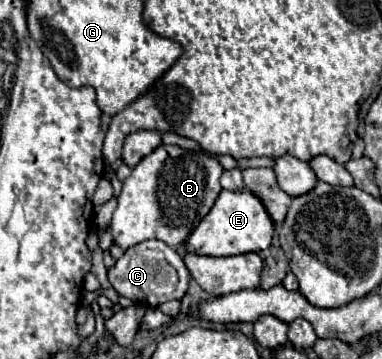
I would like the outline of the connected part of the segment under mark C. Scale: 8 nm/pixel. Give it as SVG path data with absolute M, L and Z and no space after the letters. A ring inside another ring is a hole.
M153 239L153 241L143 241L143 243L135 245L135 247L127 249L125 255L109 271L109 281L111 281L111 285L113 285L113 289L117 293L125 295L133 303L159 307L161 303L173 301L173 299L181 299L187 293L187 289L189 289L189 271L187 271L185 263L183 263L181 253L173 251L167 243ZM169 269L173 269L177 273L177 281L169 279L171 277Z

